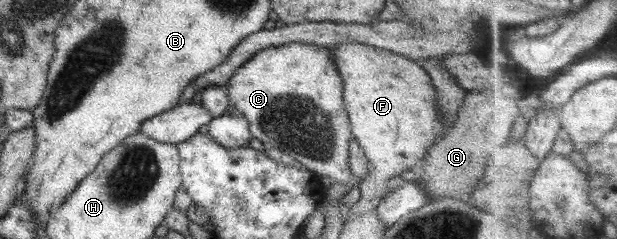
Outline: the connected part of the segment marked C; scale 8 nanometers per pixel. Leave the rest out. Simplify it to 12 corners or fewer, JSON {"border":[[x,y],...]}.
{"border":[[289,43],[236,68],[253,137],[352,188],[353,136],[329,47]]}

